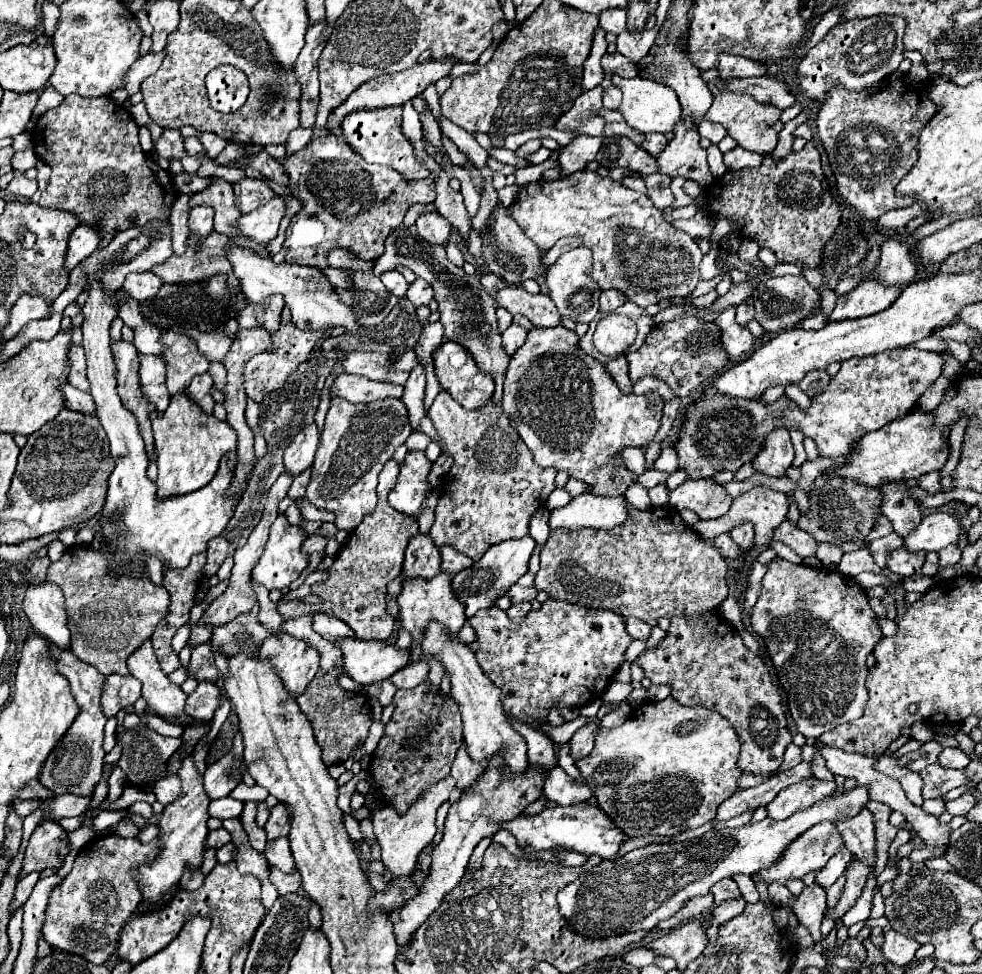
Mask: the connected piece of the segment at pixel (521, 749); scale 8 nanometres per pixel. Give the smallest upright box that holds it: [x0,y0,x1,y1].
[422,621,528,773]

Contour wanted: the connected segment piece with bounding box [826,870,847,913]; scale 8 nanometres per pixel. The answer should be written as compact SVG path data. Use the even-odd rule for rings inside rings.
M845 870L844 873L838 878L838 880L826 890L827 894L826 913L830 913L830 911L832 911L832 909L835 907L836 903L838 902L838 899L840 898L842 889L846 882L846 874L847 871Z

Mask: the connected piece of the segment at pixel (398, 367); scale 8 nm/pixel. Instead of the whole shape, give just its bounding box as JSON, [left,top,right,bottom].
[394,349,416,371]

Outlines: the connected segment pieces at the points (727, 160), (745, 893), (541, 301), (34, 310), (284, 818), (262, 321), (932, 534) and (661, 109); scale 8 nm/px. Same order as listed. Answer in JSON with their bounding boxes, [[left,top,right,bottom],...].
[[724,147,760,169],[733,874,760,903],[494,287,560,327],[2,295,50,339],[264,805,290,841],[238,297,284,333],[904,513,964,551],[612,75,682,133]]

